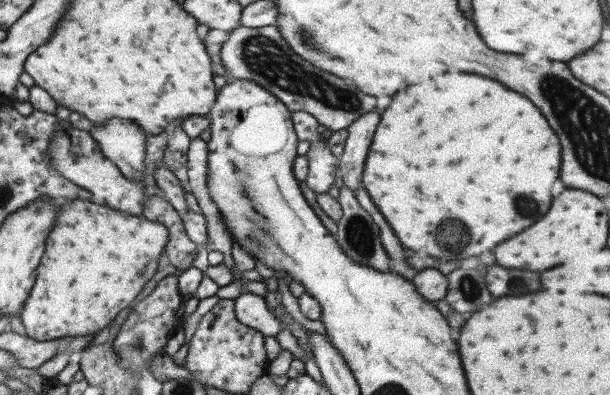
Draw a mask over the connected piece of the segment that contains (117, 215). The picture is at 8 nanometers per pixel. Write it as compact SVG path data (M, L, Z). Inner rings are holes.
M75 200L73 204L65 204L65 208L61 210L59 214L59 220L55 224L57 228L53 228L53 232L49 234L49 242L45 244L45 256L41 258L41 266L37 266L37 276L35 284L29 293L29 297L25 300L23 310L19 312L18 321L23 324L27 332L27 337L33 338L33 340L63 340L65 336L91 336L103 330L121 310L125 310L133 300L135 296L139 296L139 292L143 290L143 286L155 276L157 272L157 266L159 266L159 258L169 242L169 229L163 224L159 224L157 221L146 220L142 216L134 216L125 212L117 212L113 208L107 208L107 206L97 206L93 202L87 202L87 200Z

